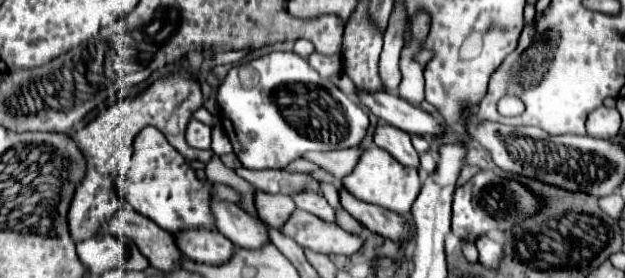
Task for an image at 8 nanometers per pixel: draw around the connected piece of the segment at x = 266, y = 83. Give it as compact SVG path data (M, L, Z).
M270 52L230 68L218 86L222 126L244 168L286 168L306 152L338 150L360 144L368 116L332 80L322 78L294 52Z

